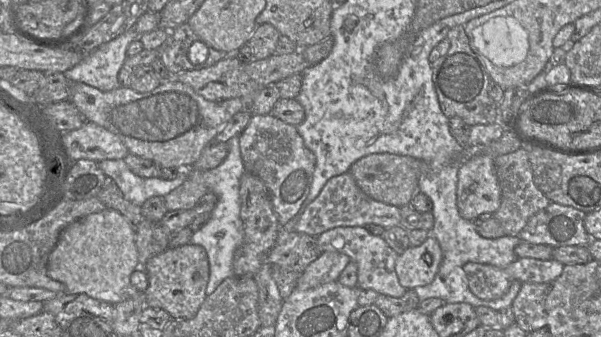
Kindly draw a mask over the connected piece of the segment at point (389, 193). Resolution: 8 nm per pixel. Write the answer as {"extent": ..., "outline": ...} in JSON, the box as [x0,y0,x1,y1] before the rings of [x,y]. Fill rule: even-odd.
{"extent":[348,153,428,207],"outline":[[[374,153],[358,159],[348,172],[367,196],[388,205],[402,207],[409,204],[415,193],[419,191],[419,177],[426,171],[428,164],[422,160],[391,153]]]}

